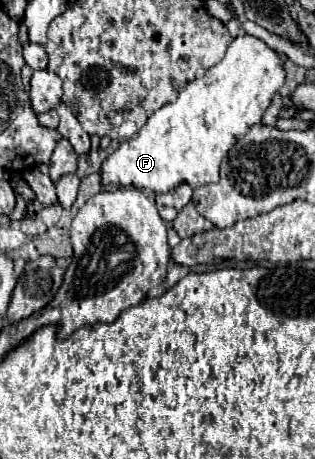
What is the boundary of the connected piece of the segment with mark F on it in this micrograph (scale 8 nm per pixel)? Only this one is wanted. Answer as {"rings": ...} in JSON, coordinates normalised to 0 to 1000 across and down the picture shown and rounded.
{"rings":[[[756,78],[711,126],[641,170],[597,179],[565,214],[495,240],[432,301],[387,309],[317,366],[330,405],[425,405],[489,423],[527,423],[571,401],[635,410],[692,397],[692,366],[724,327],[794,275],[832,261],[870,205],[902,183],[883,118],[806,78]]]}

